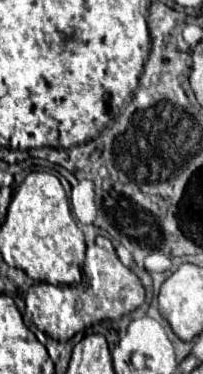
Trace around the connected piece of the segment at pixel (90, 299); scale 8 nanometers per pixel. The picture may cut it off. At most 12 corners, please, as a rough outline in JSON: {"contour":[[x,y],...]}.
{"contour":[[87,243],[79,285],[35,283],[29,319],[55,341],[145,301],[113,243]]}

